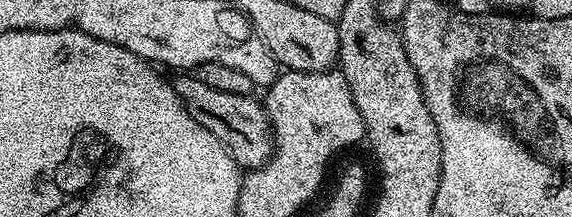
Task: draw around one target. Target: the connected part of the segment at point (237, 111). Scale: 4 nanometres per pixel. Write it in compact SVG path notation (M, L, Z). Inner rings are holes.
M179 74L174 77L175 93L181 98L185 110L229 150L229 154L240 169L259 168L267 162L273 151L273 133L271 123L267 120L267 109L262 103L255 101L254 95L224 94L214 86L205 86L195 74Z

